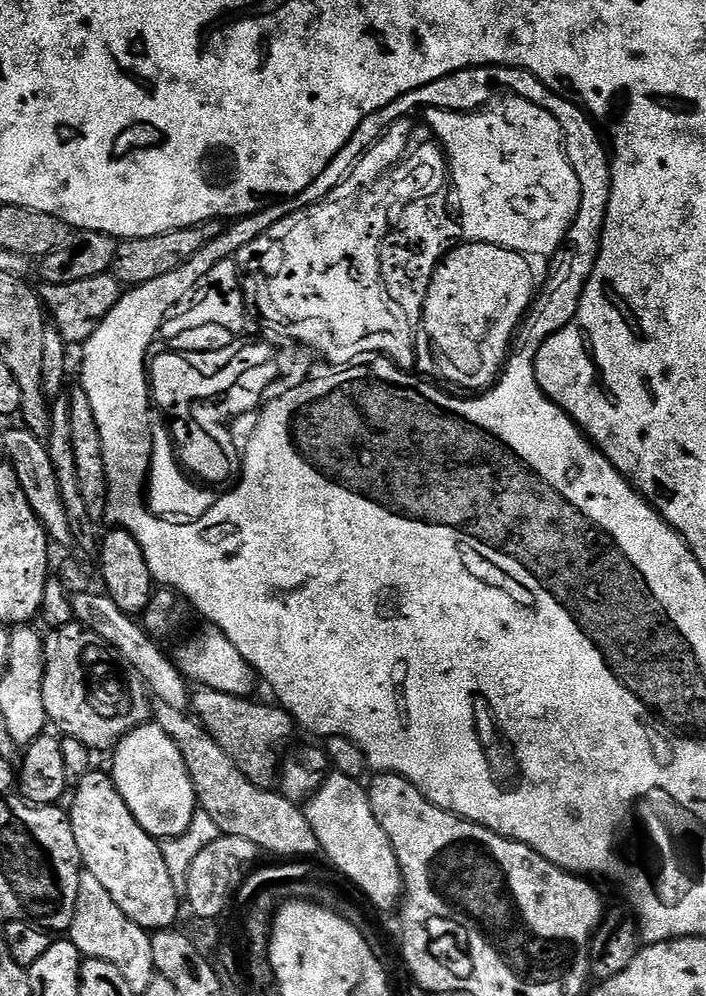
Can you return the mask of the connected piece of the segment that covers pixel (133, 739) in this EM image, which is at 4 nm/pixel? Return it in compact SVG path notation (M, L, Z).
M149 722L147 724L143 724L142 726L138 726L131 732L130 735L124 737L123 740L120 741L119 744L116 745L114 749L114 755L116 757L112 760L112 768L110 767L110 775L113 780L116 782L116 788L122 794L122 798L128 803L130 806L130 810L134 814L136 821L140 823L141 826L146 829L146 831L151 834L151 836L155 836L157 838L173 838L183 835L185 831L187 831L192 826L192 820L196 816L198 811L198 795L196 791L196 784L192 780L192 774L188 769L188 763L184 760L184 754L180 747L172 740L170 734L166 734L166 730L162 730L160 725L155 722Z

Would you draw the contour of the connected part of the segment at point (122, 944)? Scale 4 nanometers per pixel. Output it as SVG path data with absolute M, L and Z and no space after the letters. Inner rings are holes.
M88 878L83 881L82 903L70 929L70 939L88 960L105 960L125 970L136 967L140 972L153 971L151 935L123 912L116 897L97 880Z

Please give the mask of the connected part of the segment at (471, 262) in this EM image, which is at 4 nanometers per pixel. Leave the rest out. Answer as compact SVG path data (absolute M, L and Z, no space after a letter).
M464 242L458 244L458 247L455 245L452 249L449 249L447 255L441 260L439 266L436 268L434 275L432 275L431 285L427 290L427 298L424 299L424 312L422 318L422 328L427 339L429 336L436 346L441 358L446 362L442 366L442 370L448 381L454 382L464 388L480 388L476 390L484 390L501 375L510 354L515 334L517 333L525 314L531 309L534 302L537 291L536 283L538 283L537 276L534 276L530 270L528 270L528 266L526 266L526 262L524 262L522 258L518 258L518 256L514 256L514 254L508 254L508 252L502 252L502 250L498 249L496 244L486 242Z

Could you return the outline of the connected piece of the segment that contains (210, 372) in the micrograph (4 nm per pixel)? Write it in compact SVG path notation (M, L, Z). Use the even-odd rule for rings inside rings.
M162 346L153 358L152 364L152 388L160 392L158 408L172 408L168 414L174 414L174 400L178 404L186 404L192 398L202 398L216 394L224 390L226 386L250 386L258 380L258 386L262 386L262 374L260 374L260 349L254 354L254 360L242 360L250 356L224 356L212 354L212 356L196 356L196 350L184 350L180 346ZM236 358L236 360L230 360Z

